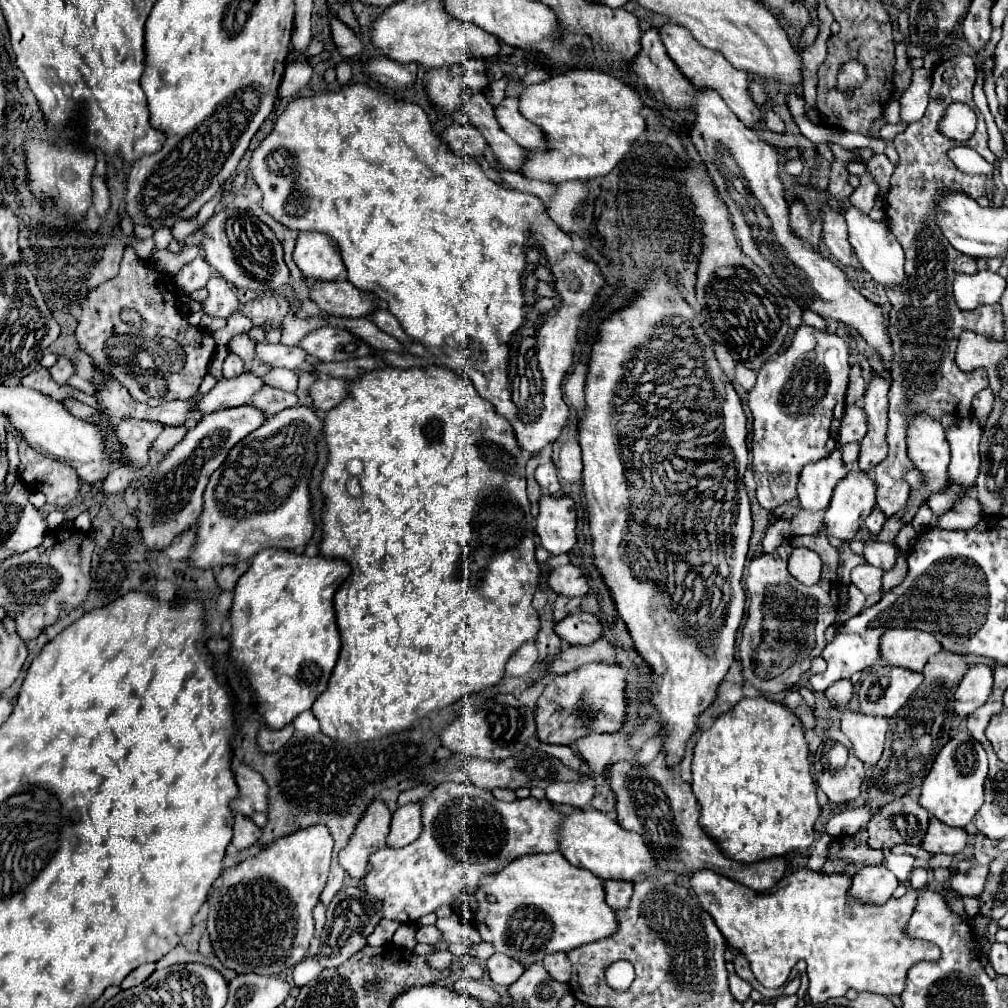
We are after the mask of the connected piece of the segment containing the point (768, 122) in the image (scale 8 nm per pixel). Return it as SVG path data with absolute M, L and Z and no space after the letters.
M768 109L768 111L764 113L764 125L766 125L770 131L774 131L774 133L786 133L784 121L782 121L780 115L778 115L776 111L772 111L772 109Z

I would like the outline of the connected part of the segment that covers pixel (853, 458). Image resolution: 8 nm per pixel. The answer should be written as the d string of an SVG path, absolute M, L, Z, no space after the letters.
M844 443L844 445L838 445L838 451L842 453L842 461L844 465L850 469L858 463L858 443Z

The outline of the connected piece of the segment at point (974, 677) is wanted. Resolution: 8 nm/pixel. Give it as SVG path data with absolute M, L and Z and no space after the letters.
M970 665L956 689L954 711L960 717L974 713L980 705L986 703L994 687L994 671L988 665Z

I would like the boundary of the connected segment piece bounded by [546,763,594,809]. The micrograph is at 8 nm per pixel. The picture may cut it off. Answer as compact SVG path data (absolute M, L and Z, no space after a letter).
M586 763L580 769L586 777L580 783L574 783L574 785L550 785L550 789L546 789L548 801L566 803L566 805L586 809L590 805L590 799L592 799L592 793L594 793L594 781L590 777L592 771Z

